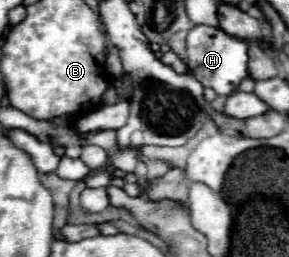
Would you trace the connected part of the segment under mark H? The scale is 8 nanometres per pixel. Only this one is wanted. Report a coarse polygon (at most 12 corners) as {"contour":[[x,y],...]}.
{"contour":[[195,25],[187,67],[227,97],[247,77],[249,43]]}

